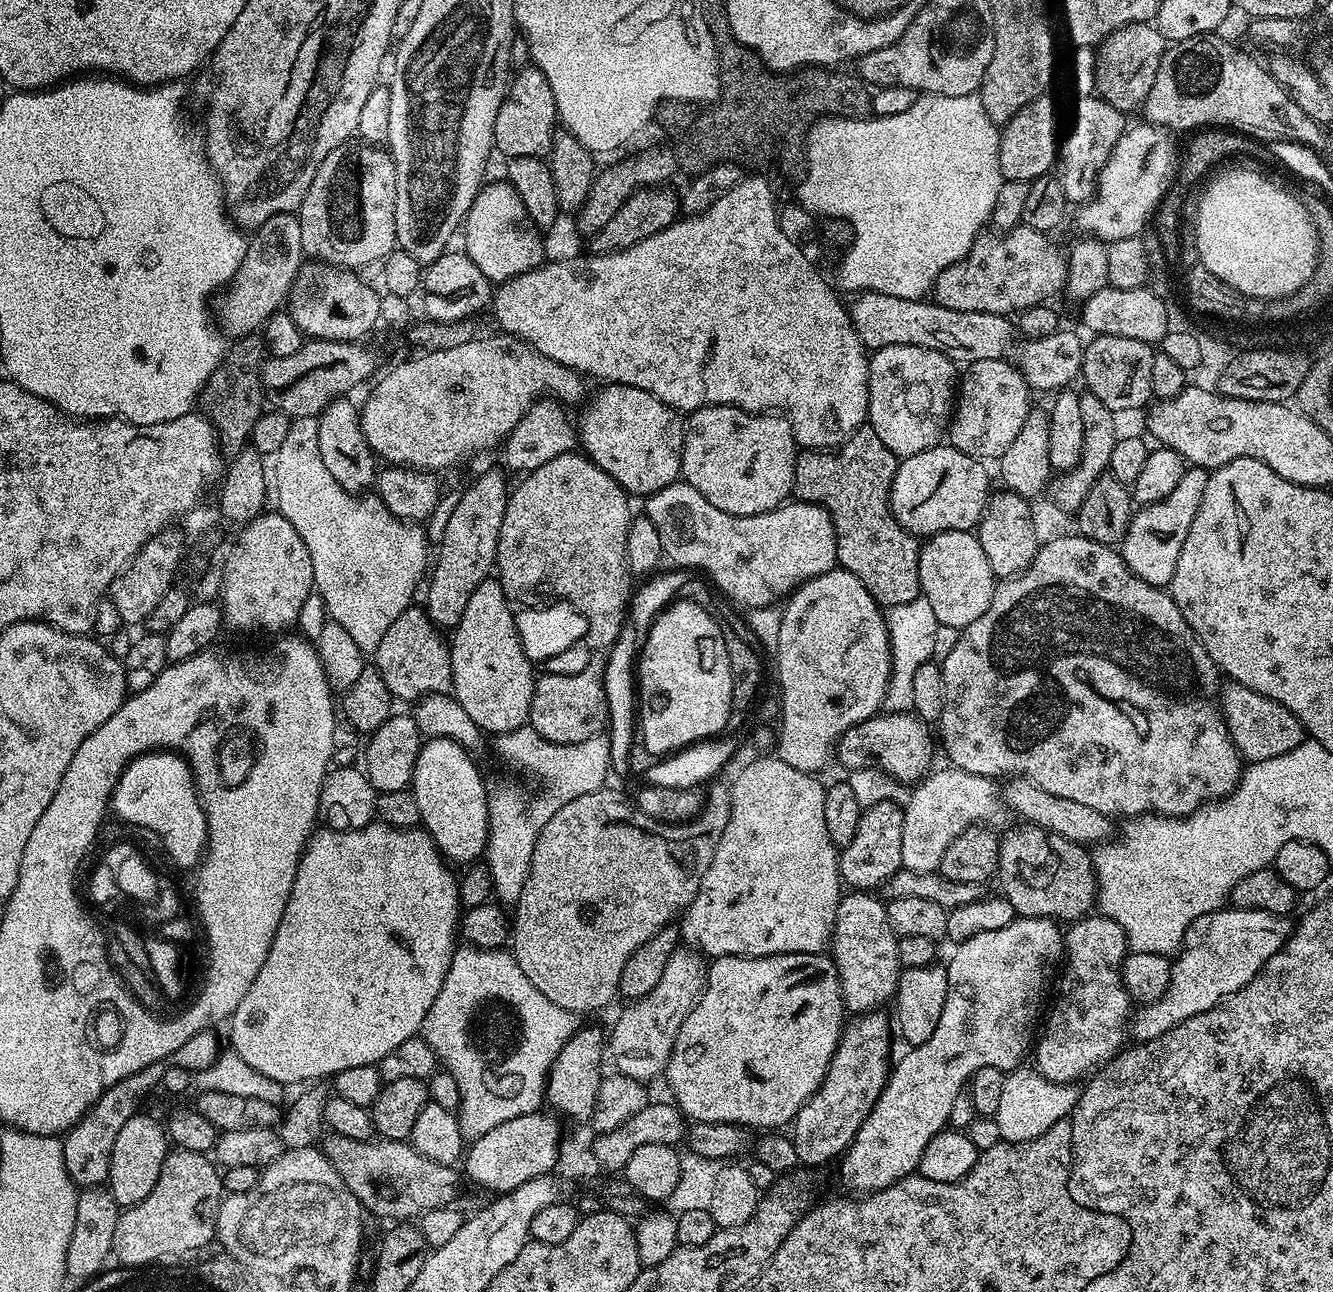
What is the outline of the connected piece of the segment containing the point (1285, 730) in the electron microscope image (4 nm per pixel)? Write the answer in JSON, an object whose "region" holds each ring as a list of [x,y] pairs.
{"region":[[[1228,682],[1220,689],[1220,710],[1228,727],[1230,738],[1245,761],[1255,762],[1266,758],[1278,758],[1286,750],[1294,750],[1306,738],[1302,722],[1286,706],[1250,690],[1235,682]]]}

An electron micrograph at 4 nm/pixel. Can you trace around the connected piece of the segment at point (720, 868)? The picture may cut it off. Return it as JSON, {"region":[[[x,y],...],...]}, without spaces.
{"region":[[[772,754],[761,755],[750,765],[740,768],[733,775],[730,820],[726,822],[726,830],[722,830],[722,838],[718,842],[718,846],[714,850],[714,858],[710,862],[710,870],[706,870],[702,882],[698,886],[698,894],[686,909],[686,915],[683,917],[684,924],[679,925],[680,935],[685,945],[691,946],[697,953],[708,958],[717,956],[773,956],[774,954],[794,954],[795,952],[823,953],[829,947],[832,927],[836,925],[836,915],[842,895],[842,881],[838,850],[830,842],[830,834],[826,830],[825,785],[819,784],[816,780],[819,779],[813,773],[794,770],[794,766],[786,766],[786,762],[782,762]]]}

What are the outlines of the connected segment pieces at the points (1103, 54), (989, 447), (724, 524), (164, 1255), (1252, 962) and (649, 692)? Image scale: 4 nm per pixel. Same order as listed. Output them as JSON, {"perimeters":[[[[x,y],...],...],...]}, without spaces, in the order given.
{"perimeters":[[[[1152,22],[1127,24],[1111,32],[1096,52],[1096,92],[1100,99],[1125,114],[1131,114],[1135,108],[1136,111],[1143,109],[1150,86],[1154,86],[1165,47],[1164,35]]],[[[1007,359],[983,360],[967,365],[958,380],[958,395],[954,400],[954,411],[946,433],[947,443],[962,450],[962,454],[975,460],[999,461],[1000,456],[1006,454],[1006,449],[1013,444],[1018,430],[1022,430],[1022,426],[1026,426],[1026,418],[1030,411],[1028,395],[1030,395],[1030,389],[1024,381],[1024,375],[1015,363],[1009,362]]],[[[683,480],[656,491],[645,499],[644,504],[644,514],[657,527],[665,557],[672,560],[675,567],[684,570],[698,568],[708,572],[730,599],[750,610],[771,607],[783,601],[806,581],[831,572],[838,564],[833,520],[820,504],[792,500],[760,515],[726,514],[724,510],[711,505],[694,486]]],[[[176,1148],[169,1151],[168,1157],[162,1162],[162,1170],[158,1174],[158,1182],[142,1202],[132,1208],[121,1211],[118,1227],[114,1229],[112,1256],[121,1265],[135,1270],[143,1264],[156,1264],[159,1260],[168,1260],[171,1256],[184,1258],[188,1250],[200,1252],[208,1243],[216,1240],[216,1214],[220,1209],[220,1201],[225,1195],[226,1187],[220,1181],[221,1169],[205,1153],[194,1150]]],[[[1221,906],[1214,912],[1194,918],[1184,935],[1183,951],[1172,960],[1170,986],[1166,994],[1152,1004],[1137,1007],[1130,1016],[1130,1036],[1133,1041],[1153,1040],[1174,1026],[1184,1024],[1194,1014],[1211,1013],[1216,1004],[1234,995],[1282,950],[1294,931],[1291,919],[1263,912],[1261,908]]],[[[677,599],[668,605],[652,624],[638,657],[638,729],[644,735],[647,750],[657,758],[694,744],[716,738],[725,731],[732,707],[730,662],[726,658],[724,632],[700,604]]]]}

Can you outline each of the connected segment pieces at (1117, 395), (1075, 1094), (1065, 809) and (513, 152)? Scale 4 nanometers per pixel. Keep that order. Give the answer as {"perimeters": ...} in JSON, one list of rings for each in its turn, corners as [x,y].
{"perimeters":[[[[1093,335],[1091,339],[1084,345],[1084,361],[1080,367],[1080,376],[1085,384],[1083,387],[1117,414],[1132,412],[1144,403],[1147,405],[1153,399],[1150,390],[1150,370],[1154,363],[1153,345],[1138,342],[1138,338],[1121,336]]],[[[1032,1066],[1013,1068],[1002,1082],[1000,1105],[994,1117],[1003,1143],[1026,1142],[1046,1134],[1054,1122],[1069,1119],[1080,1097],[1076,1084],[1055,1084]]],[[[1013,776],[1005,784],[1008,785],[1003,785],[1002,788],[1003,803],[1007,807],[1009,804],[1020,815],[1021,821],[1038,826],[1042,830],[1050,830],[1054,834],[1062,834],[1062,838],[1085,846],[1099,845],[1113,835],[1113,817],[1098,810],[1090,810],[1090,806],[1074,802],[1071,798],[1058,798],[1056,794],[1049,794],[1042,790],[1042,786],[1030,782],[1025,776]]],[[[529,66],[511,77],[505,91],[504,98],[500,102],[500,109],[494,118],[492,127],[492,143],[497,153],[501,152],[504,158],[513,156],[538,156],[547,157],[552,151],[552,139],[558,131],[558,117],[556,103],[554,102],[554,90],[550,90],[550,82],[546,82],[546,74],[534,66]]]]}

